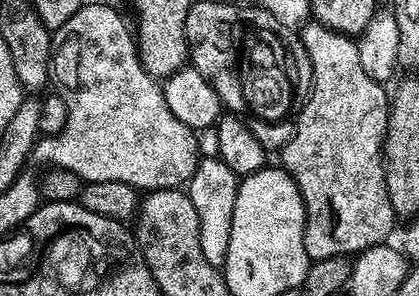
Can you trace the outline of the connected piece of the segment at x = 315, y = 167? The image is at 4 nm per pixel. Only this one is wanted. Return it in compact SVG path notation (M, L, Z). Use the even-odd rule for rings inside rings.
M310 20L299 29L299 36L311 59L313 90L295 117L291 139L279 151L280 164L295 179L305 204L305 234L303 243L310 262L328 257L356 255L364 249L384 245L393 233L395 214L385 182L385 132L389 122L390 94L386 86L371 79L359 59L357 41L348 33L329 29Z

